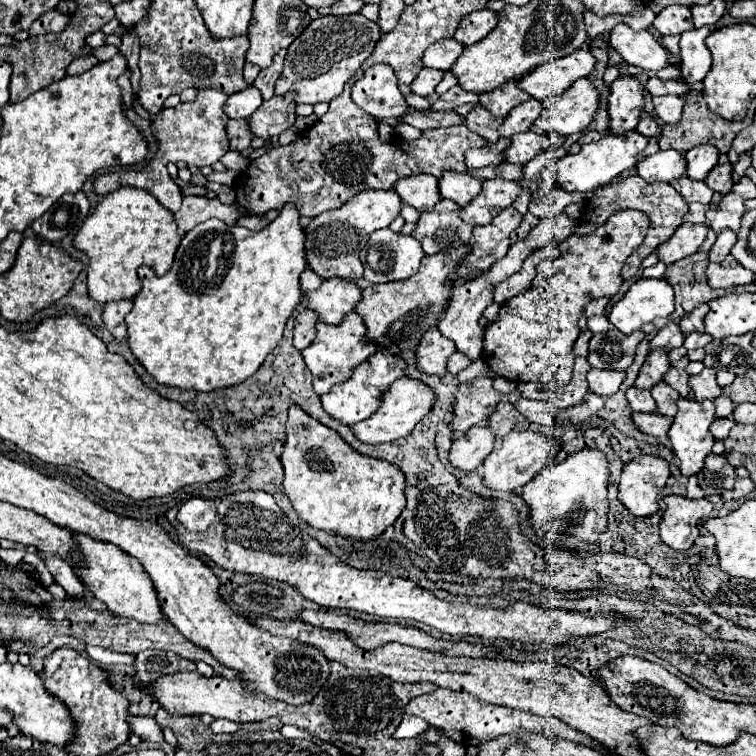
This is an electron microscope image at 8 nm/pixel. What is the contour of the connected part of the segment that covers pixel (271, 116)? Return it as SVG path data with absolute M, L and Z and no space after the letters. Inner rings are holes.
M289 91L285 95L263 101L263 105L255 111L255 115L249 117L249 127L253 135L269 139L289 129L297 119L297 113L295 113L297 101L295 99L297 99L297 93Z

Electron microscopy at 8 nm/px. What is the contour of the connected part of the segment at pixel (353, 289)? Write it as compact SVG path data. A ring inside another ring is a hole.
M327 279L319 289L307 291L307 307L319 313L319 319L329 325L337 325L343 321L347 313L351 313L359 299L361 287L349 279Z

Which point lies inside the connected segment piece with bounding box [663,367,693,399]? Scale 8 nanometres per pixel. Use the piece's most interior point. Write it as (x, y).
(678, 379)

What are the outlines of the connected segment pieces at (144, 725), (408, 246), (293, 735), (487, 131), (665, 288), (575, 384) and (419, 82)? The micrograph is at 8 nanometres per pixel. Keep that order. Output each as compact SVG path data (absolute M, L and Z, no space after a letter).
M129 715L127 723L135 735L141 739L151 739L151 737L163 737L163 729L153 717L141 717L141 715Z
M389 227L375 231L367 247L361 251L365 279L369 283L389 283L407 279L417 273L425 257L419 241L413 235L395 233Z
M283 725L279 729L287 739L306 739L312 740L313 736L310 733L307 733L305 730L297 729L295 725Z
M481 105L475 107L469 115L467 115L467 127L471 131L475 131L477 135L485 137L489 143L495 143L499 139L497 127L503 123L501 117L495 117L491 111L483 109Z
M637 279L621 301L611 307L609 321L621 333L633 333L645 323L673 313L673 287L665 279Z
M577 357L571 383L561 387L561 389L549 391L547 401L551 401L557 409L567 409L567 407L577 405L589 393L589 383L587 383L587 371L589 369L591 369L591 365L587 363L587 359Z
M423 67L417 75L417 79L411 83L411 91L421 95L421 97L427 97L429 93L435 91L435 87L443 79L443 75L445 75L445 71L439 71L433 67Z

